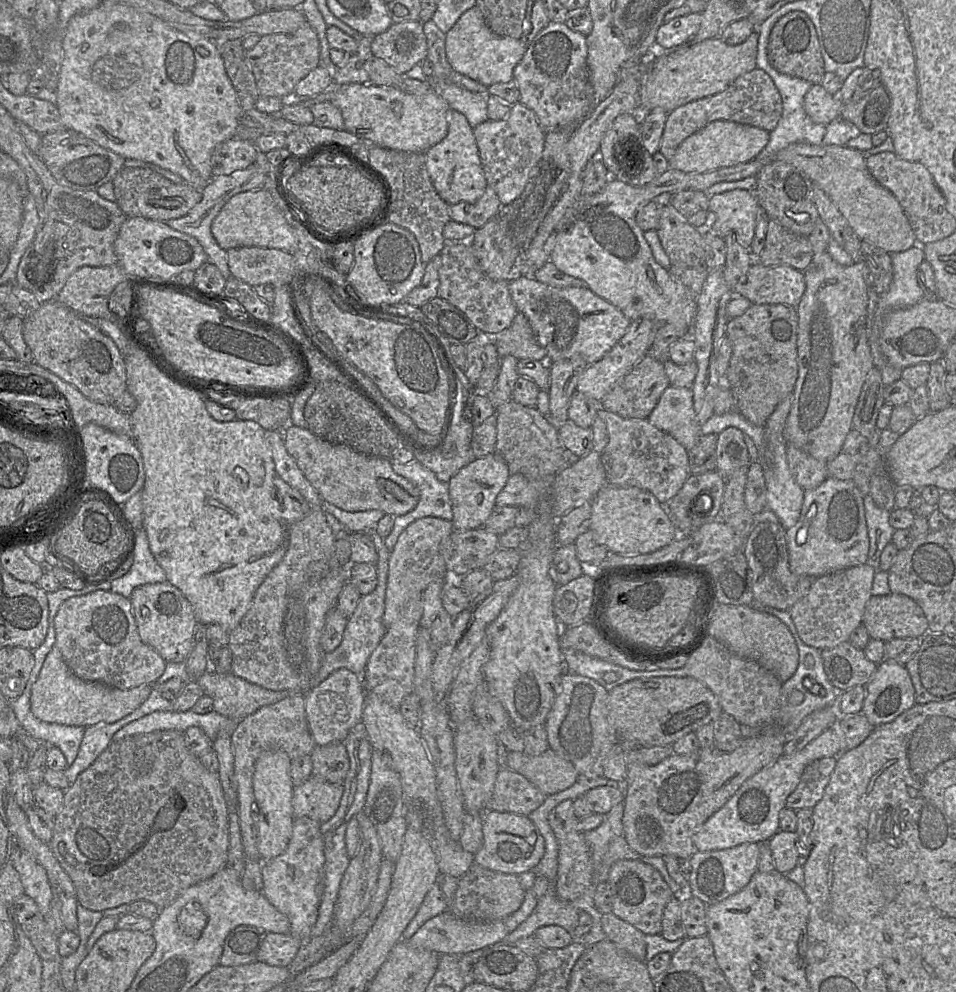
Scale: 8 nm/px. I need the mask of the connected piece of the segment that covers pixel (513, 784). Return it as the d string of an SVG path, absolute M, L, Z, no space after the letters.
M508 767L500 768L485 811L510 812L528 816L545 800L535 785Z

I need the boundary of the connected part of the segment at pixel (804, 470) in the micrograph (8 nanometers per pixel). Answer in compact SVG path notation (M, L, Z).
M792 444L786 445L787 464L803 490L817 488L828 477L827 463L819 461Z

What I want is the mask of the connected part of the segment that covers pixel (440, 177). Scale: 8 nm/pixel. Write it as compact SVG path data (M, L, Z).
M451 108L446 113L446 120L448 123L447 136L425 152L428 174L437 194L447 204L452 205L459 202L475 203L482 197L488 185L479 158L479 150L473 128L470 126L465 115Z

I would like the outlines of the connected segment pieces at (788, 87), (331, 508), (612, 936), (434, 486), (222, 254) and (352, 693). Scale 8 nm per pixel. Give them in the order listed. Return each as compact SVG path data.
M778 10L757 27L759 38L757 45L756 67L764 71L771 78L782 100L782 114L780 120L775 129L769 132L768 144L753 160L759 162L769 162L773 160L779 151L794 143L807 143L815 146L821 145L826 132L826 125L814 123L805 112L804 97L812 84L799 78L781 74L768 62L767 45L771 33L769 32L769 28L773 20L778 16L777 12Z
M321 498L324 512L331 513L344 526L347 532L369 532L374 531L377 522L384 516L381 510L365 510L349 512L338 508Z
M612 912L602 914L601 923L606 939L615 943L638 961L646 963L646 935L644 933Z
M391 461L392 469L419 489L419 501L408 513L395 517L390 534L384 538L385 546L391 551L402 531L415 520L432 516L451 521L453 511L448 483L438 480L436 475L419 461L406 464Z
M258 151L256 161L248 168L235 171L227 176L213 177L203 189L200 202L196 204L187 215L178 219L164 221L163 223L173 230L195 238L208 257L207 263L215 265L222 276L228 280L231 277L231 273L227 263L227 251L221 249L212 236L212 222L223 206L236 194L253 190L262 190L266 183L266 176L269 172L273 172L273 168L274 166L268 162L265 153Z
M346 668L330 674L316 687L305 692L306 719L316 745L342 742L362 720L365 686L361 677Z

